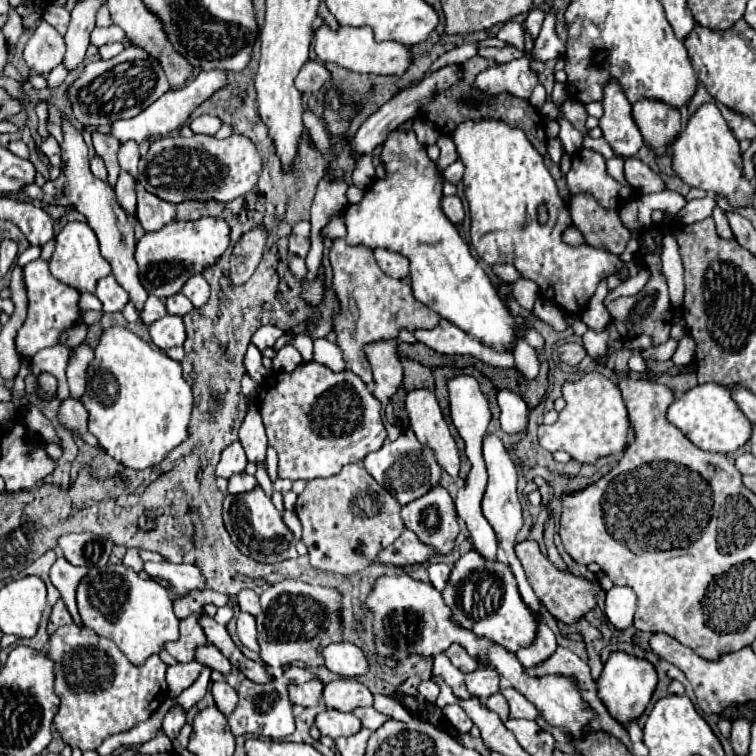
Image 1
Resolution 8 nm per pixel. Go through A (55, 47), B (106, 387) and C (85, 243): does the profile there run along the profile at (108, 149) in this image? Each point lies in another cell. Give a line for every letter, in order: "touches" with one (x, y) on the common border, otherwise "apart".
A: apart
B: apart
C: apart

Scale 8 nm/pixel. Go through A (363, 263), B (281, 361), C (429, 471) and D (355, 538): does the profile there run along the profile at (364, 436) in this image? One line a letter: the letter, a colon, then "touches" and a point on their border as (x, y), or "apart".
A: touches (357, 375)
B: touches (288, 371)
C: touches (374, 451)
D: touches (335, 473)

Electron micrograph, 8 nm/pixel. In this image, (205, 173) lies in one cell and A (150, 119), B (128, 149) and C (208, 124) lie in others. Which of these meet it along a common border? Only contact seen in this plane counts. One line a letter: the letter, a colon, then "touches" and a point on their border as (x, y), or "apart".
A: touches (161, 136)
B: touches (137, 167)
C: touches (204, 134)

